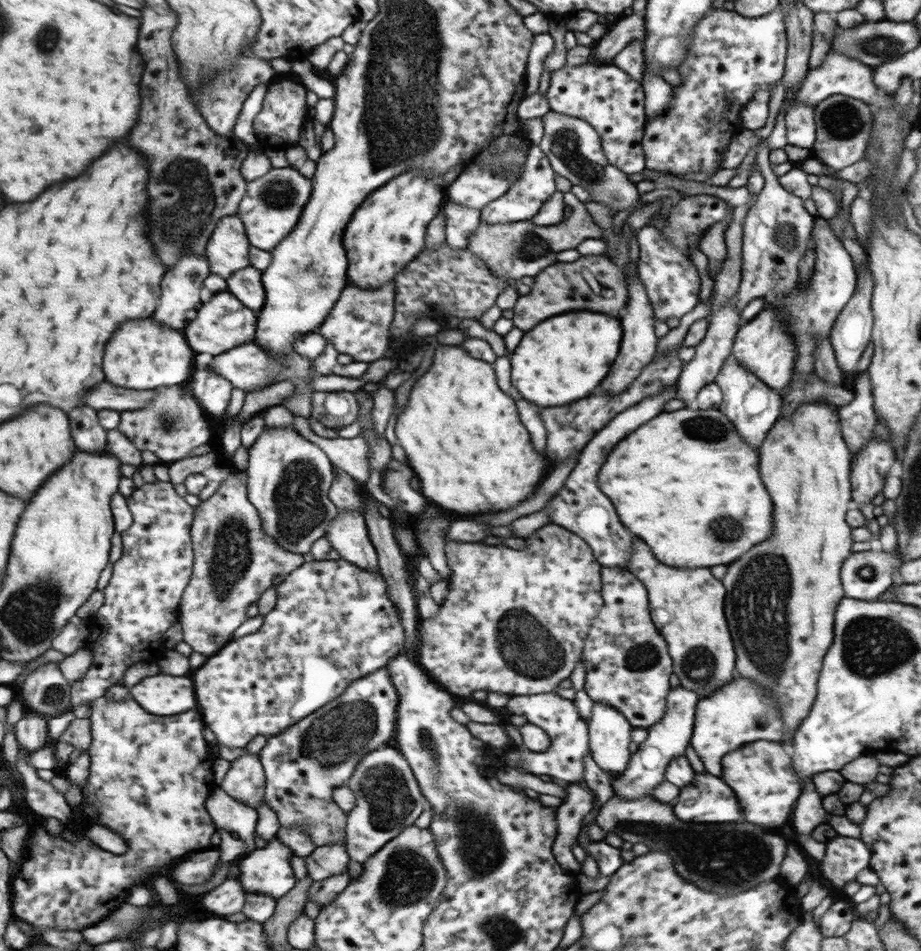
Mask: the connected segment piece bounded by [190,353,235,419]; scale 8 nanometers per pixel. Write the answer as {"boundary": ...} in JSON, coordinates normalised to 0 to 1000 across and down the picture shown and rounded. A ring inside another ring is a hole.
{"boundary":[[[217,371],[215,387],[213,387],[213,400],[206,402],[206,407],[224,433],[227,436],[232,436],[236,441],[237,437],[245,435],[255,406],[248,397],[239,395],[235,389],[230,389],[230,385],[226,381],[230,376],[233,374]]]}

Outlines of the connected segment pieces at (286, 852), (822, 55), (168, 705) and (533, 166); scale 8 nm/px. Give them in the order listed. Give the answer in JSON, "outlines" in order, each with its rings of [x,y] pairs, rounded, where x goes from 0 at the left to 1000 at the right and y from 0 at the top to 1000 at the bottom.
{"outlines":[[[[301,879],[289,892],[278,893],[256,906],[268,940],[291,940],[300,946],[308,944],[324,932],[317,913],[318,892]]],[[[901,13],[884,14],[883,43],[878,59],[878,69],[886,69],[896,65],[899,61],[900,53],[906,44],[906,30],[908,30],[907,16]]],[[[165,711],[142,723],[142,733],[163,750],[191,753],[211,747],[215,740],[213,719],[202,711]]],[[[578,151],[573,158],[566,189],[546,206],[526,217],[522,221],[522,233],[530,237],[545,237],[575,232],[580,226],[584,225],[591,212],[599,208],[602,202],[606,202],[606,181],[603,181],[600,174],[597,174],[595,162],[584,152]]]]}

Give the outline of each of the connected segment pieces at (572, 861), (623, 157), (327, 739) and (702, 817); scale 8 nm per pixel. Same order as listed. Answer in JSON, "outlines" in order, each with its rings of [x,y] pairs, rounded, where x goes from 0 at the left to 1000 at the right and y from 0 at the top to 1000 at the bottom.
{"outlines":[[[[617,824],[617,837],[605,851],[606,879],[600,890],[605,904],[615,914],[630,917],[631,911],[621,896],[621,889],[628,886],[632,861],[645,850],[645,838],[629,824]]],[[[646,65],[630,67],[630,69],[612,68],[599,75],[596,93],[592,99],[599,117],[630,124],[643,131],[653,143],[653,152],[659,168],[670,179],[681,185],[702,178],[700,174],[699,157],[696,149],[699,145],[699,132],[702,128],[700,118],[700,96],[696,85],[688,84],[678,74],[669,68],[649,68]]],[[[421,702],[398,710],[383,718],[363,739],[345,747],[340,753],[315,764],[305,773],[291,777],[282,794],[290,812],[290,841],[306,862],[307,871],[328,871],[337,877],[343,890],[377,887],[379,856],[363,839],[366,830],[380,823],[384,811],[395,795],[408,787],[419,785],[431,766],[430,744],[434,743],[434,730],[423,713]]],[[[760,812],[751,824],[738,831],[730,852],[740,864],[794,865],[809,856],[799,839],[782,817]]]]}

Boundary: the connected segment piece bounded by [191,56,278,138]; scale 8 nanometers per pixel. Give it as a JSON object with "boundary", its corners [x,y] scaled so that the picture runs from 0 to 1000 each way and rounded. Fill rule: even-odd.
{"boundary":[[[265,59],[263,63],[258,63],[254,76],[245,76],[245,78],[235,80],[237,84],[235,86],[230,84],[226,90],[219,93],[219,97],[208,93],[207,99],[214,105],[215,114],[217,114],[217,117],[231,132],[232,137],[237,141],[241,141],[241,143],[252,145],[254,144],[254,135],[256,135],[256,130],[261,126],[263,114],[265,114],[267,105],[271,103],[271,97],[276,97],[276,93],[282,90],[282,88],[293,88],[293,84],[300,78],[302,78],[302,74],[298,74],[295,65],[291,65],[291,62]]]}

